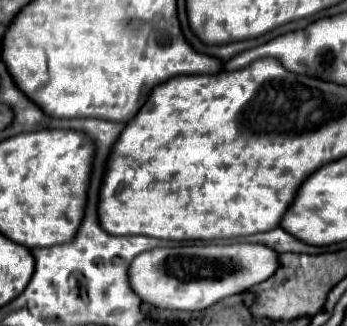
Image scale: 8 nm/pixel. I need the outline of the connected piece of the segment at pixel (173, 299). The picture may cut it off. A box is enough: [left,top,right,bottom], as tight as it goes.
[128,244,278,310]

